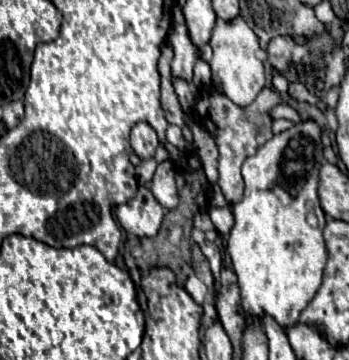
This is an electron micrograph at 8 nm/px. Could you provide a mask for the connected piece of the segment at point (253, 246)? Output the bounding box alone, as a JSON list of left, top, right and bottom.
[226,122,328,328]

